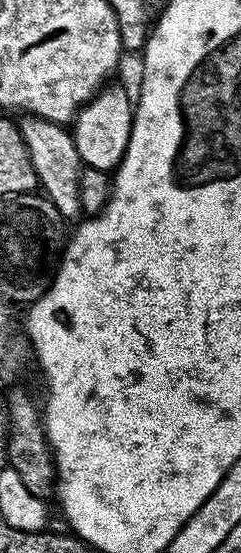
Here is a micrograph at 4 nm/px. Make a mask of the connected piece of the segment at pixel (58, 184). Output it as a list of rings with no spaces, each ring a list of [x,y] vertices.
[[[25,117],[21,121],[21,133],[27,149],[30,150],[31,162],[34,164],[37,183],[43,193],[58,210],[61,219],[68,221],[81,217],[83,208],[80,204],[80,174],[82,161],[71,133],[61,124],[46,119]]]

